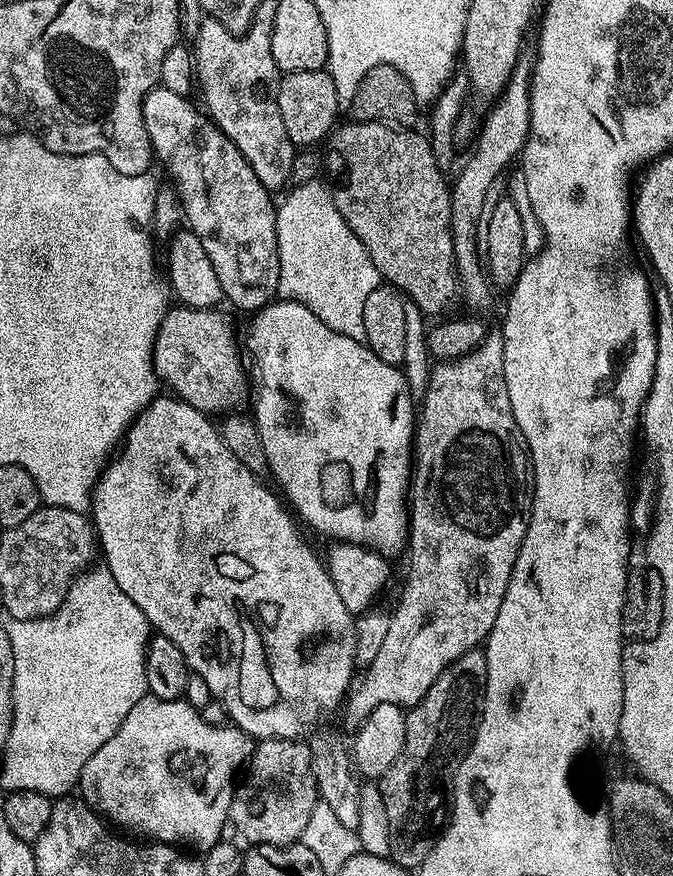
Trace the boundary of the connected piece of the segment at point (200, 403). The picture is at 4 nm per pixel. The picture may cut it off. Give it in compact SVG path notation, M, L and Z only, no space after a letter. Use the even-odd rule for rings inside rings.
M169 307L156 335L152 367L156 369L157 377L163 383L165 380L179 399L199 412L227 414L243 409L250 400L250 376L242 359L241 345L240 348L236 345L236 332L227 314L216 312L220 310L215 307L179 307Z

